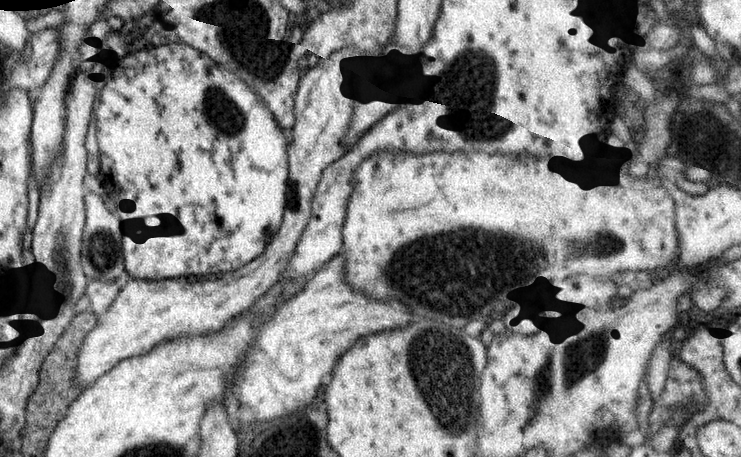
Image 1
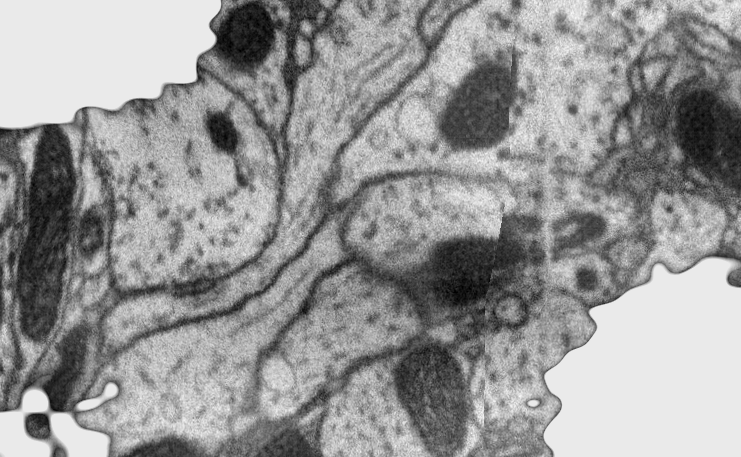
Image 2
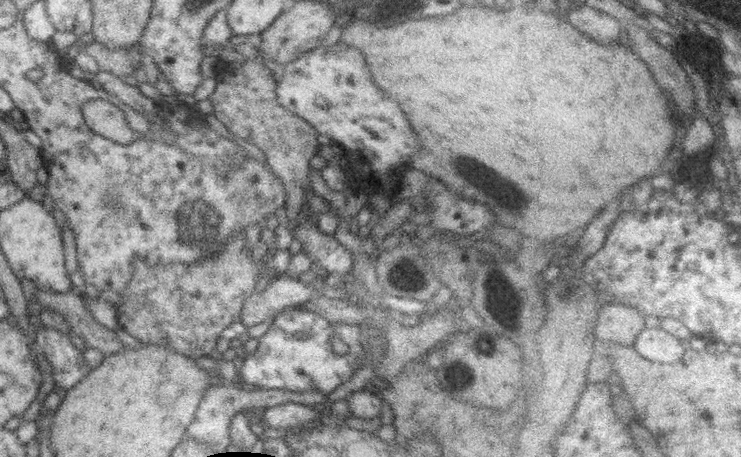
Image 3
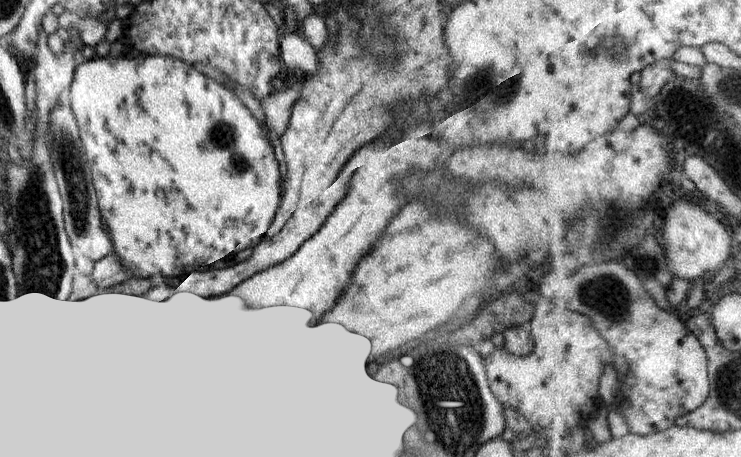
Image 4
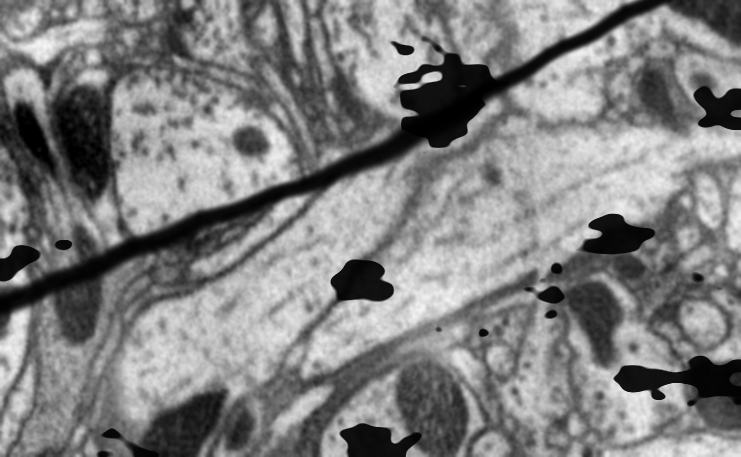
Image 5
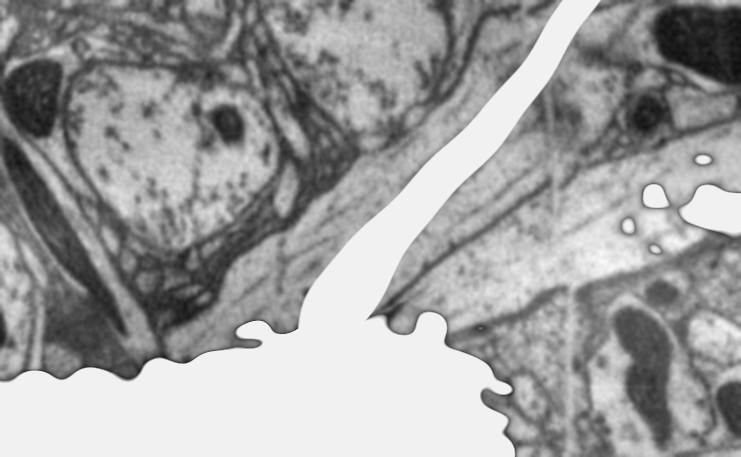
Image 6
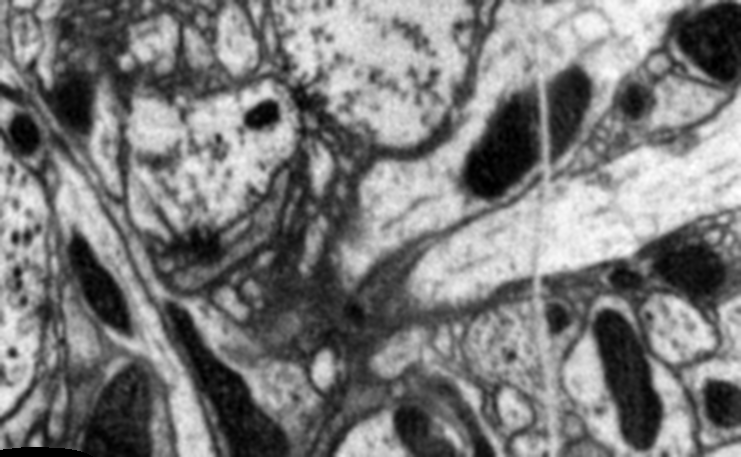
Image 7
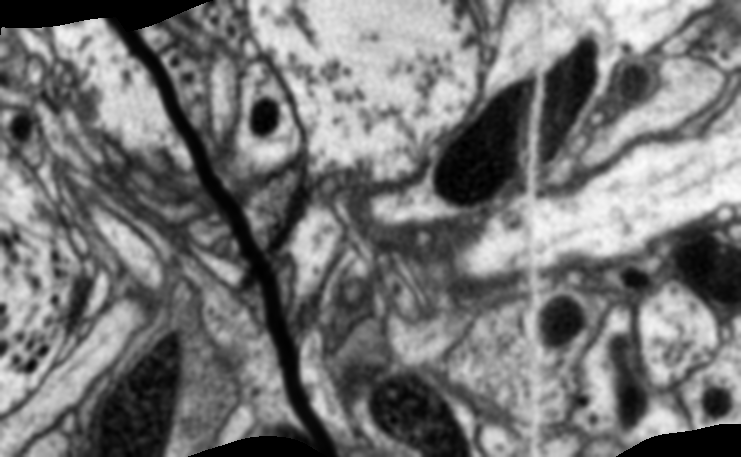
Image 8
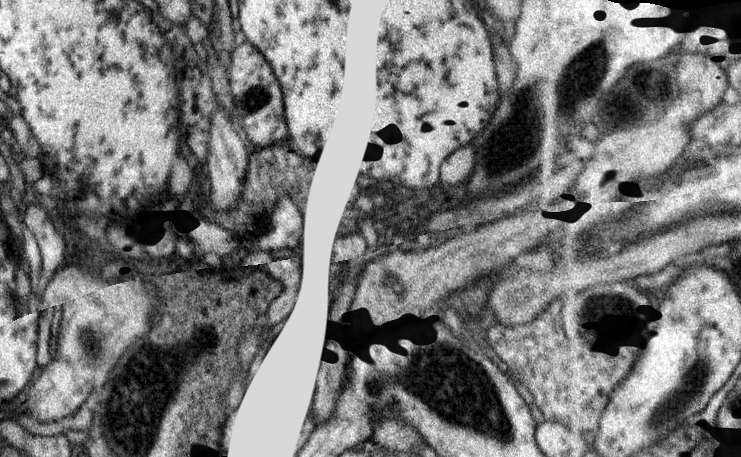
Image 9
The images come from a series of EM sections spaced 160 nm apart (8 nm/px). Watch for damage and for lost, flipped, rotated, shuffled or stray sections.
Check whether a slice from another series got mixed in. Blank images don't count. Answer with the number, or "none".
3

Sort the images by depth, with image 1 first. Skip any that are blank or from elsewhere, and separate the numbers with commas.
1, 2, 4, 5, 6, 7, 8, 9

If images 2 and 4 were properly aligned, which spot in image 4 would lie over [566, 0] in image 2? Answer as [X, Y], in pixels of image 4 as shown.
[553, 23]

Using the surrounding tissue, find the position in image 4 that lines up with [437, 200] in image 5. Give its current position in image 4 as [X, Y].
[459, 216]

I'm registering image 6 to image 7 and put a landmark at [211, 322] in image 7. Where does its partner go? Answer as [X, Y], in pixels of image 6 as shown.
[185, 319]

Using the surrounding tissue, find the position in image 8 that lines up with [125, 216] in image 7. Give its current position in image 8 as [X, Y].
[138, 200]

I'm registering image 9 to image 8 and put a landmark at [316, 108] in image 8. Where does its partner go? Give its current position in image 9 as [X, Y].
[299, 100]

